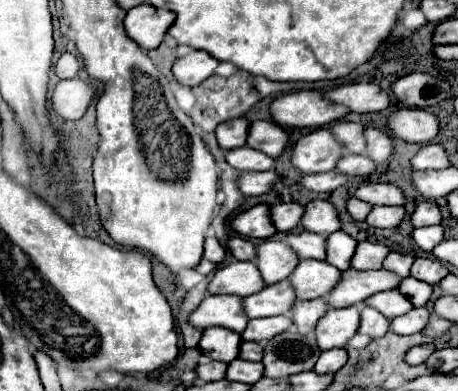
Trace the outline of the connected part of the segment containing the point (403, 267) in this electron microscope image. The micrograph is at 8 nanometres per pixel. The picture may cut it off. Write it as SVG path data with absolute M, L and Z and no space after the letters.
M389 252L387 254L387 258L383 260L383 268L385 270L391 270L391 272L395 272L397 276L401 276L401 278L405 278L405 276L409 276L409 268L411 268L411 264L413 264L413 256L409 256L409 254L401 254L401 252Z

